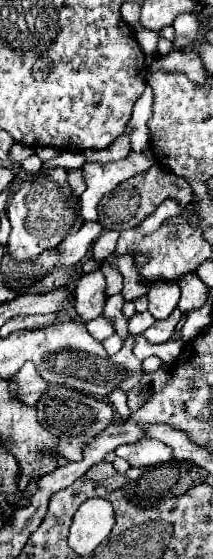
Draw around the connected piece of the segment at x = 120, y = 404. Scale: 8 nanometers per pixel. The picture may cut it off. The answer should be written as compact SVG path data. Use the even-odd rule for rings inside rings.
M117 388L117 390L113 390L107 398L109 398L109 402L113 404L113 408L119 412L119 416L121 416L123 420L127 420L127 418L131 416L131 410L129 410L129 406L127 406L127 394L125 394L125 392L121 392L121 390Z

